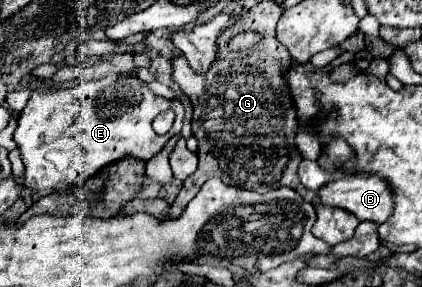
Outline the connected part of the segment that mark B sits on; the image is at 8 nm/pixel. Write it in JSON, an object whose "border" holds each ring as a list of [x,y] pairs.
{"border":[[[341,174],[341,178],[325,184],[313,204],[325,204],[325,206],[337,206],[343,208],[351,214],[355,214],[359,218],[359,222],[375,222],[375,224],[383,224],[393,208],[393,196],[391,196],[391,188],[385,180],[381,180],[379,176],[361,176],[361,174]]]}

